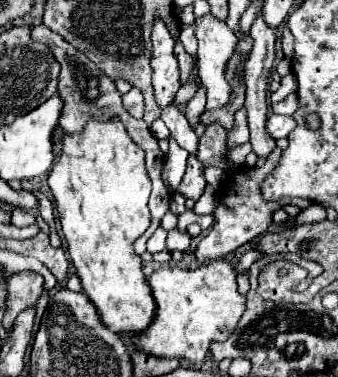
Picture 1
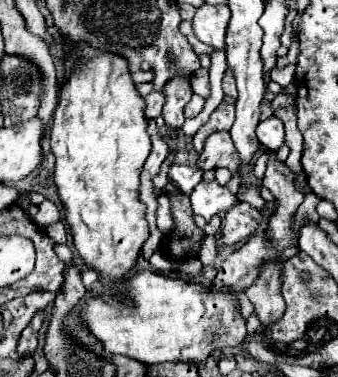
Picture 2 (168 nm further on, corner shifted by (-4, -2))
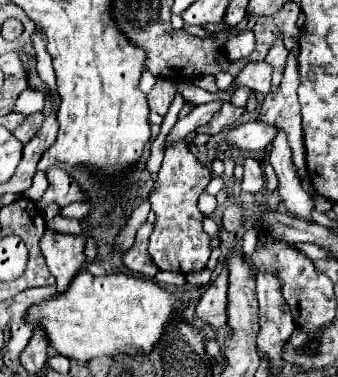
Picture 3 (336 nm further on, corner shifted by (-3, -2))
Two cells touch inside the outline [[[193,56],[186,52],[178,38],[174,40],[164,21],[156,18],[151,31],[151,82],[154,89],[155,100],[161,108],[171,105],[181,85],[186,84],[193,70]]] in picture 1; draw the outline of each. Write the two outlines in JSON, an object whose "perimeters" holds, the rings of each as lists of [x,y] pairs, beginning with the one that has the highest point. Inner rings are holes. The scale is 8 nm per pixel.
{"perimeters":[[[[156,18],[151,31],[151,82],[161,108],[171,105],[181,86],[179,62],[174,55],[175,40],[164,21]]],[[[178,38],[175,39],[175,48],[173,52],[179,62],[181,85],[186,84],[192,76],[191,72],[193,70],[193,65],[195,64],[193,56],[190,56],[190,54],[186,52],[182,42],[180,42]]]]}

